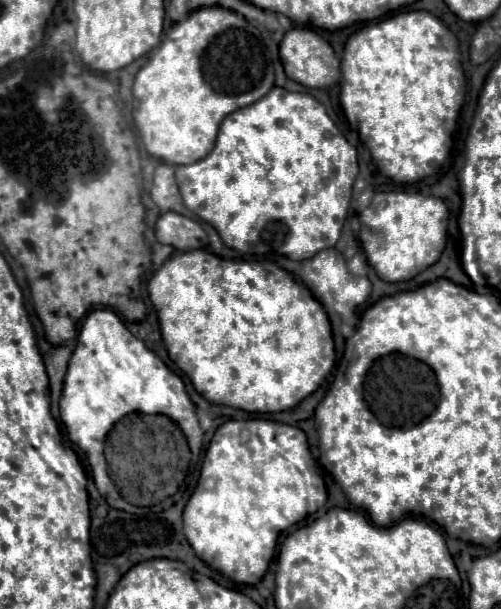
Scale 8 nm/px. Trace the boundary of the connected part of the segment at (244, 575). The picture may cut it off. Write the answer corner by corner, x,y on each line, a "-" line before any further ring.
259,418
226,421
216,429
210,441
206,451
206,467
202,463
196,491
184,509
184,535
188,543
206,565
220,571
224,577
236,583
256,585
275,556
280,533
300,523
325,504
328,494
318,467
302,429

